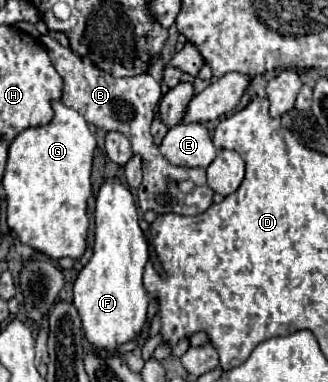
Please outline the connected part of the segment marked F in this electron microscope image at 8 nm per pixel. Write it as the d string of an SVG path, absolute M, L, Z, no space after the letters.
M117 178L105 180L97 194L93 256L73 284L75 308L83 320L85 338L95 350L117 352L119 346L139 336L147 318L149 294L143 288L143 268L149 250L137 220L137 208L129 188Z

